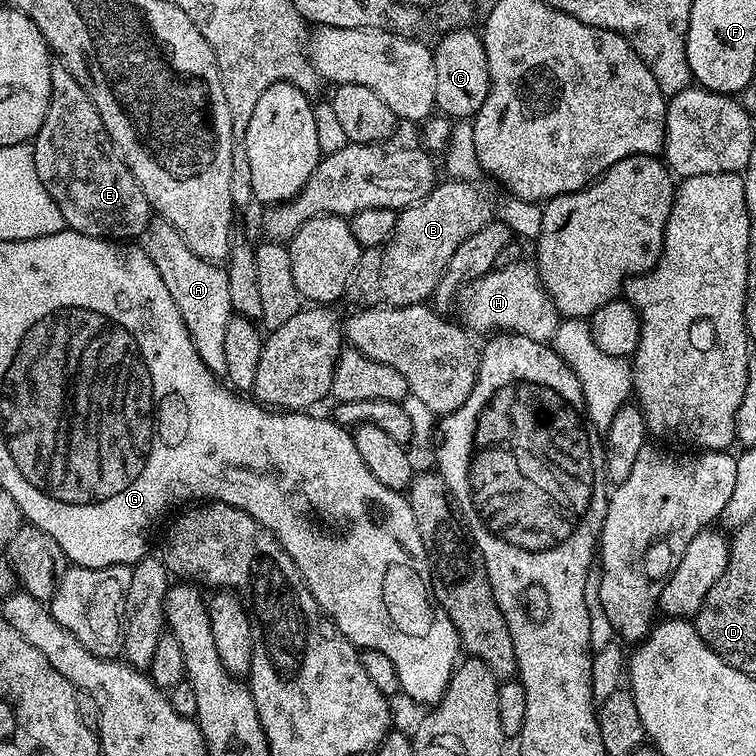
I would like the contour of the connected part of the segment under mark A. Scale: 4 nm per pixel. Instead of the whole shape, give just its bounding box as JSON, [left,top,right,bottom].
[142,218,234,374]

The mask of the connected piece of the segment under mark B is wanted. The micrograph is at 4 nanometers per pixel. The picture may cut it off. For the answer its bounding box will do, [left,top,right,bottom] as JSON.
[354,178,494,306]

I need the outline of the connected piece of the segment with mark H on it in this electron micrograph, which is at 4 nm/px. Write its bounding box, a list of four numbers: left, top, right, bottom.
[459,258,562,344]

